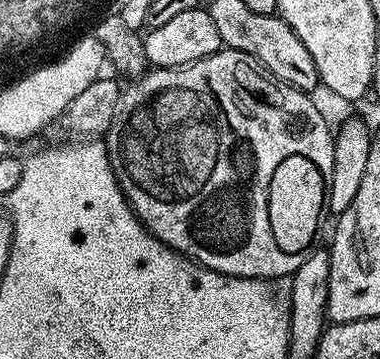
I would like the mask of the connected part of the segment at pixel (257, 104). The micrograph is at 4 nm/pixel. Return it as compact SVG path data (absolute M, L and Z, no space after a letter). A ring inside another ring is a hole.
M221 48L215 54L205 56L188 66L174 68L151 68L141 78L134 79L131 86L119 96L119 107L113 116L113 124L107 129L105 145L111 157L111 167L120 188L131 203L131 211L138 216L144 228L157 240L198 262L200 266L227 274L231 278L275 278L286 279L301 264L305 264L311 241L319 230L319 217L325 214L327 186L333 176L335 134L333 126L323 119L317 103L310 93L286 86L272 78L253 56L245 52Z

